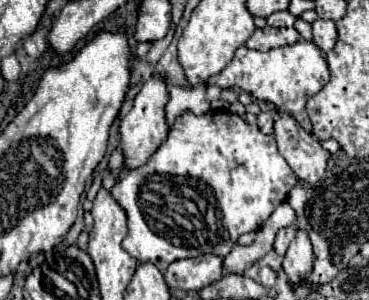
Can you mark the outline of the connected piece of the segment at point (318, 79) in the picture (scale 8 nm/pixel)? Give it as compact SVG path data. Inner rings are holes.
M296 42L292 46L272 48L268 52L250 50L246 46L240 46L232 58L232 62L216 76L208 80L208 84L214 84L218 88L240 88L254 98L262 102L270 102L276 106L278 112L290 114L296 118L296 122L304 124L308 132L312 132L312 124L306 114L306 100L322 90L322 86L330 80L328 64L322 58L320 48L314 42Z

